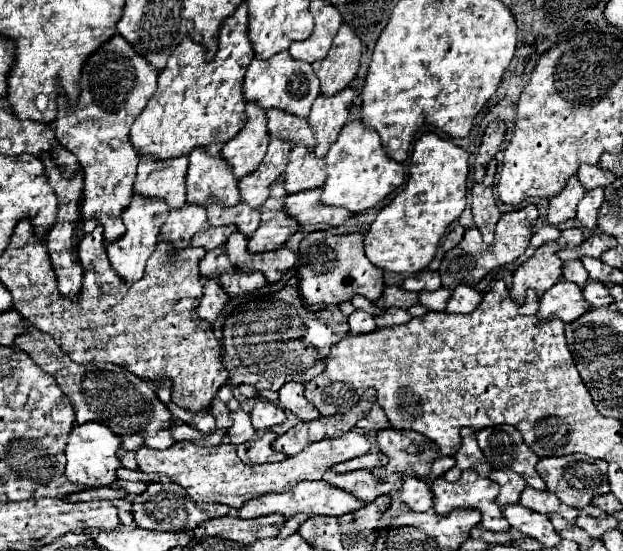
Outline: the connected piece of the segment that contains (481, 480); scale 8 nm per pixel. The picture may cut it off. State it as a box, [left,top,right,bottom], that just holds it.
[430,469,510,531]

